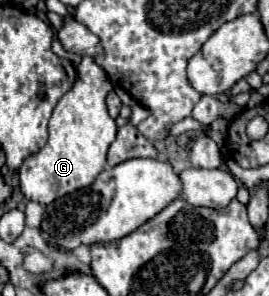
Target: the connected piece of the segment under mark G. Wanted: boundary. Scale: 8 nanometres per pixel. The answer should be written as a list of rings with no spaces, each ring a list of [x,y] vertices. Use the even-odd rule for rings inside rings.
[[[83,57],[77,67],[77,79],[73,87],[59,99],[49,119],[49,141],[37,153],[29,155],[21,169],[21,191],[29,201],[49,205],[51,201],[83,189],[95,181],[105,169],[105,157],[109,145],[115,141],[117,123],[107,113],[105,97],[111,91],[107,73],[91,59]]]

